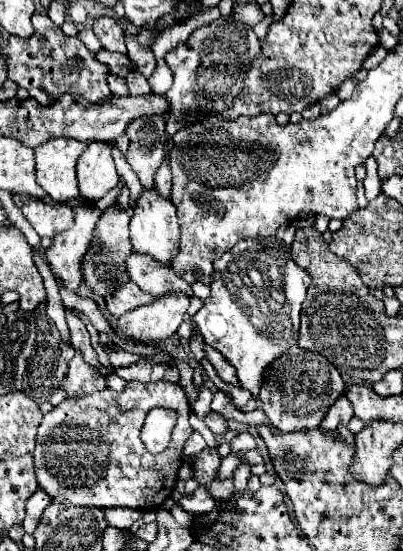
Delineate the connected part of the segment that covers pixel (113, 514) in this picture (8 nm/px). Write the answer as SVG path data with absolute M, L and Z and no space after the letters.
M104 507L104 519L110 527L118 529L130 529L138 519L142 517L142 511L132 511L132 509L108 509Z

